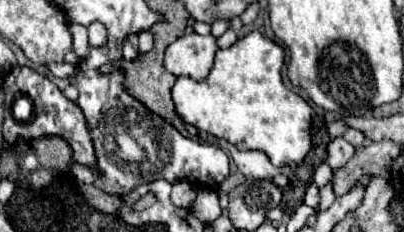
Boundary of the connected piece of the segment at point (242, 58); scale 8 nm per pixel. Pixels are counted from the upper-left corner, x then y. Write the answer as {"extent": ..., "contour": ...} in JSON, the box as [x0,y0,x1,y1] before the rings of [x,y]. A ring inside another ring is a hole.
{"extent":[172,30,312,166],"contour":[[[258,30],[242,36],[230,48],[216,52],[216,62],[204,82],[196,82],[180,76],[172,88],[172,100],[176,106],[176,114],[188,124],[196,126],[202,132],[214,134],[218,138],[228,140],[238,150],[260,150],[264,152],[274,166],[300,164],[312,148],[312,108],[310,104],[296,92],[288,90],[282,82],[282,66],[284,66],[284,48],[276,42],[264,38]]]}

